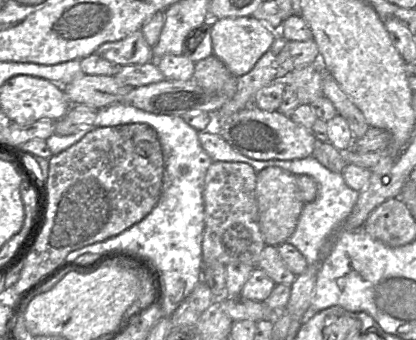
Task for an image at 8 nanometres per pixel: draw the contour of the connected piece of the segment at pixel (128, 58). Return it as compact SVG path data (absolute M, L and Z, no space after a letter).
M140 29L121 40L101 44L95 53L120 66L154 61L153 47L147 43Z

